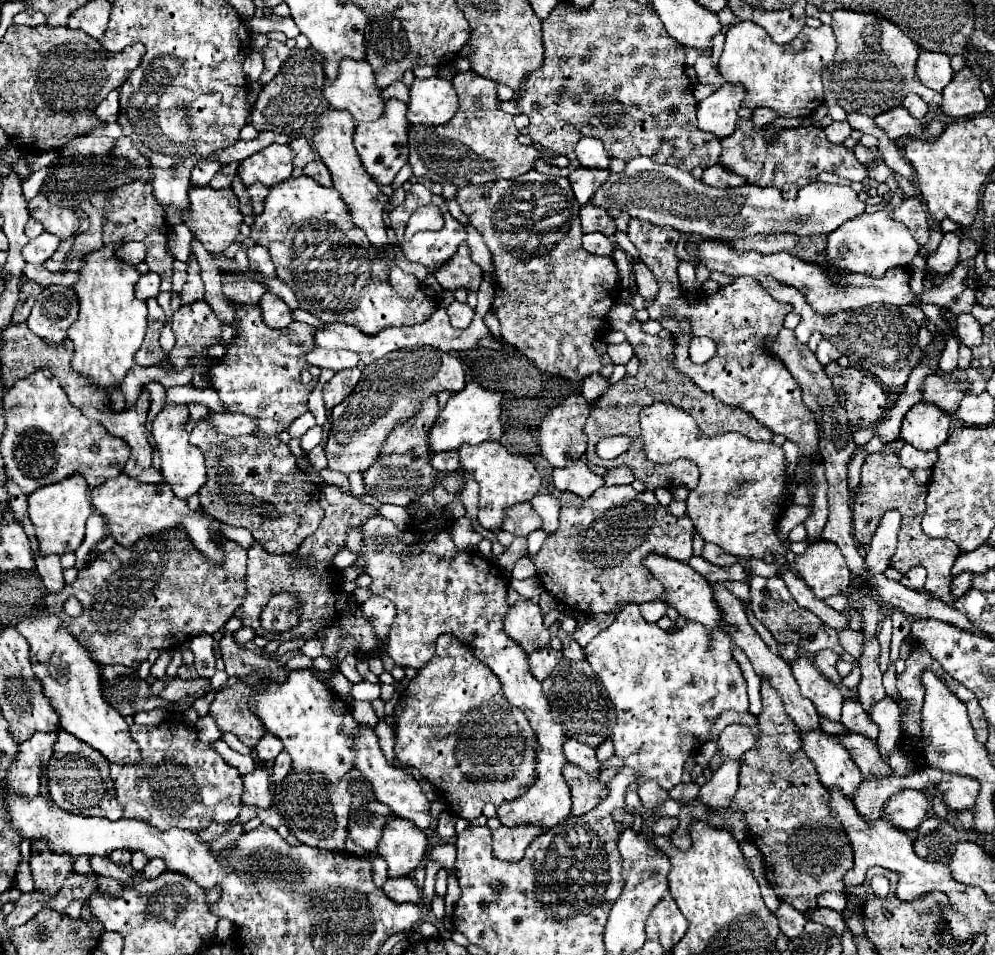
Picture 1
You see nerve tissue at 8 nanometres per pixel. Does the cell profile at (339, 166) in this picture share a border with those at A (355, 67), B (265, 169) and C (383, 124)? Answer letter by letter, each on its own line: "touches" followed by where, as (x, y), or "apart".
A: touches (347, 111)
B: apart
C: touches (361, 159)

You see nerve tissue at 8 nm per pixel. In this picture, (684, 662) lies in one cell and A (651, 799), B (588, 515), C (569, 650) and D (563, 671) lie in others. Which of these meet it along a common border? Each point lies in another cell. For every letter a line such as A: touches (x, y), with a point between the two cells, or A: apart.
A: touches (657, 783)
B: touches (631, 604)
C: touches (585, 653)
D: touches (606, 692)

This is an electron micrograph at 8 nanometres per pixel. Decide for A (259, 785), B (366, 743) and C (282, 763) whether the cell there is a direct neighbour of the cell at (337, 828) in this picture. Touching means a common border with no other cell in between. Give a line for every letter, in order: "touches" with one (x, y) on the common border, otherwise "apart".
A: touches (272, 795)
B: touches (367, 779)
C: touches (283, 778)

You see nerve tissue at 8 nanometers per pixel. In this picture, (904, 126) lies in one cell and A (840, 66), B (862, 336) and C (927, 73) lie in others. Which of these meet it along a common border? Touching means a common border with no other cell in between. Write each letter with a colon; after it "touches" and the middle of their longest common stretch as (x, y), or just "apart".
A: touches (888, 109)
B: apart
C: apart

